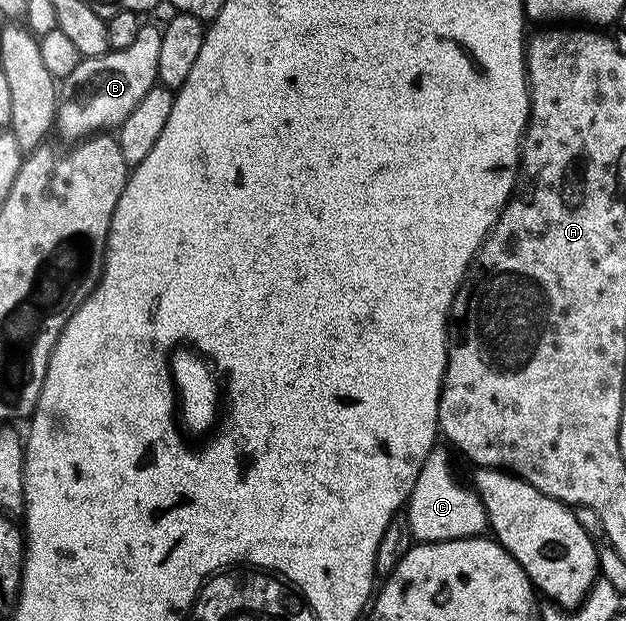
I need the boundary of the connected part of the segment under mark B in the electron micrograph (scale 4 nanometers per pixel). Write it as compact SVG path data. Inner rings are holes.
M143 23L136 42L124 50L111 50L102 56L79 59L73 79L80 83L90 83L90 89L82 96L78 108L70 104L61 109L60 124L66 127L70 136L86 138L99 130L110 130L121 124L125 116L144 98L149 88L155 87L158 80L158 63L160 62L160 42L162 28L159 25ZM111 127L111 128L110 128Z

